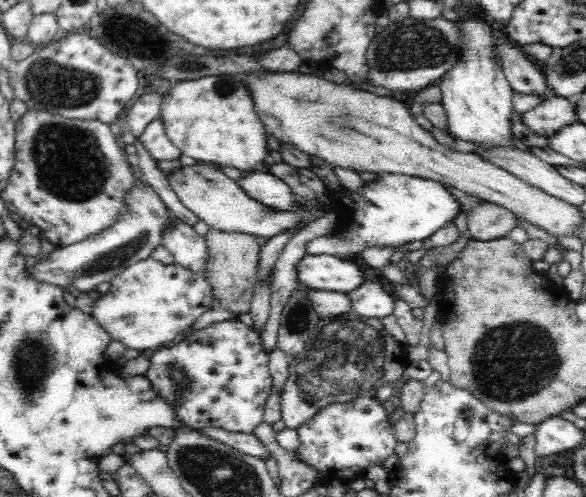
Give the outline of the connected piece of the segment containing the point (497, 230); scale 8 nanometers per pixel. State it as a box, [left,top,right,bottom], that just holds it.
[466,202,517,242]

